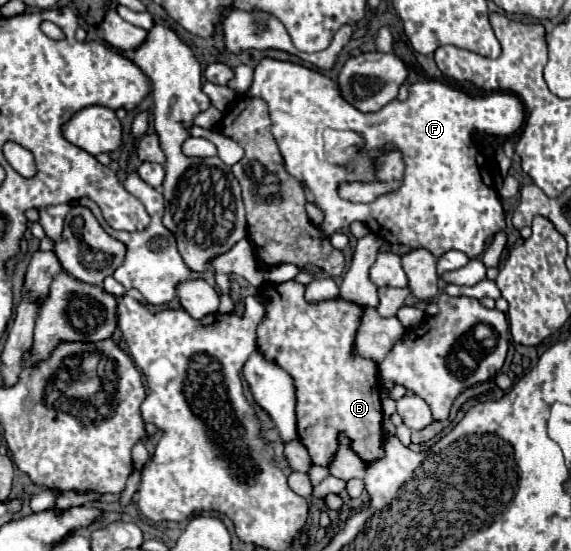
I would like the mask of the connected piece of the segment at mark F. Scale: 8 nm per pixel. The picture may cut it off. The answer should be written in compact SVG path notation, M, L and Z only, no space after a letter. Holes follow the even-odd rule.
M262 59L256 69L254 69L254 81L244 91L246 97L258 97L264 99L270 107L270 117L272 117L272 135L276 143L280 145L280 153L284 157L286 171L296 177L298 181L306 183L306 187L314 193L316 205L324 211L324 229L326 235L332 235L344 227L350 227L354 221L362 221L368 225L368 229L390 241L390 243L402 243L412 249L424 247L432 251L436 257L444 255L446 251L462 251L470 259L480 257L488 239L496 231L502 231L506 227L504 223L504 209L502 201L498 199L498 193L494 189L494 183L490 179L490 169L486 165L486 159L480 151L474 151L472 147L472 133L482 131L486 135L496 135L496 137L510 137L514 135L522 123L524 123L524 107L520 99L512 93L488 93L488 97L470 97L462 91L456 91L440 81L424 81L424 83L414 83L410 87L410 95L406 101L390 101L376 113L364 113L350 105L342 93L340 87L326 75L318 73L316 69L308 69L298 63L290 61L278 61L278 59ZM324 129L350 129L356 131L364 137L364 151L372 153L360 153L360 159L354 159L350 165L332 165L324 157L324 139L322 133ZM392 141L404 155L406 159L406 173L404 173L404 183L398 191L382 195L374 203L362 205L362 203L350 203L346 199L338 197L338 183L340 181L362 181L368 179L370 175L370 161L364 161L362 155L372 157L378 147L384 143Z

